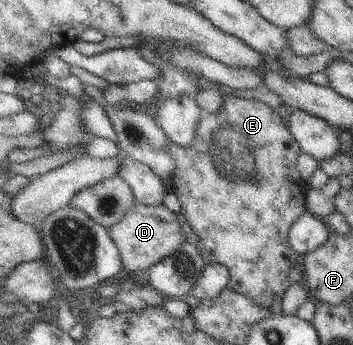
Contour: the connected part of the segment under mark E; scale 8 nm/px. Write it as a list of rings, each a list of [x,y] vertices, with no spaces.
[[[234,96],[223,99],[219,113],[202,116],[196,136],[193,145],[180,146],[169,143],[168,149],[170,156],[175,160],[175,173],[172,181],[170,181],[172,193],[178,197],[181,204],[181,213],[185,216],[187,223],[198,237],[199,242],[195,247],[198,249],[205,265],[219,262],[228,269],[230,282],[227,287],[231,291],[244,295],[247,299],[254,301],[259,307],[278,309],[285,292],[292,285],[288,280],[290,269],[294,267],[300,268],[301,264],[300,255],[289,245],[289,230],[296,222],[296,219],[304,213],[305,199],[307,198],[308,187],[300,178],[297,169],[297,158],[301,153],[300,147],[278,113],[274,113],[271,108],[260,101],[240,99]]]

